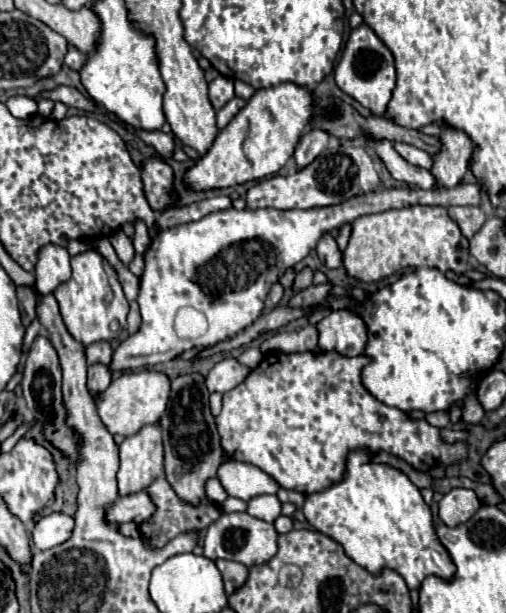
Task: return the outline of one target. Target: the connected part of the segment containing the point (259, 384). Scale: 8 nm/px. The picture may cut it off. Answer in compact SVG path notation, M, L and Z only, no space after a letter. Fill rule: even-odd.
M266 352L264 358L260 360L260 364L250 370L250 374L232 390L228 390L224 394L224 406L222 406L222 412L220 416L216 418L216 426L218 426L218 432L220 432L220 438L222 438L222 448L224 448L224 454L226 458L236 458L240 462L248 462L248 464L254 464L258 466L260 470L264 470L268 476L272 476L282 488L286 490L296 490L296 492L302 492L302 494L312 494L312 492L322 492L324 488L330 488L332 484L340 482L344 478L344 472L346 472L346 460L348 460L348 452L352 450L368 450L372 454L384 450L384 452L390 452L392 456L396 458L402 458L406 460L412 468L420 470L420 472L430 472L432 468L436 468L440 462L444 466L450 466L450 464L460 464L462 460L466 460L468 456L468 444L466 442L454 442L454 444L446 444L442 438L440 438L440 428L428 424L426 420L412 420L410 414L398 410L398 408L390 408L382 402L378 402L362 384L362 378L360 378L360 372L362 368L370 362L370 358L366 354L360 354L360 356L340 356L338 352L296 352L296 354L284 354L284 352Z

